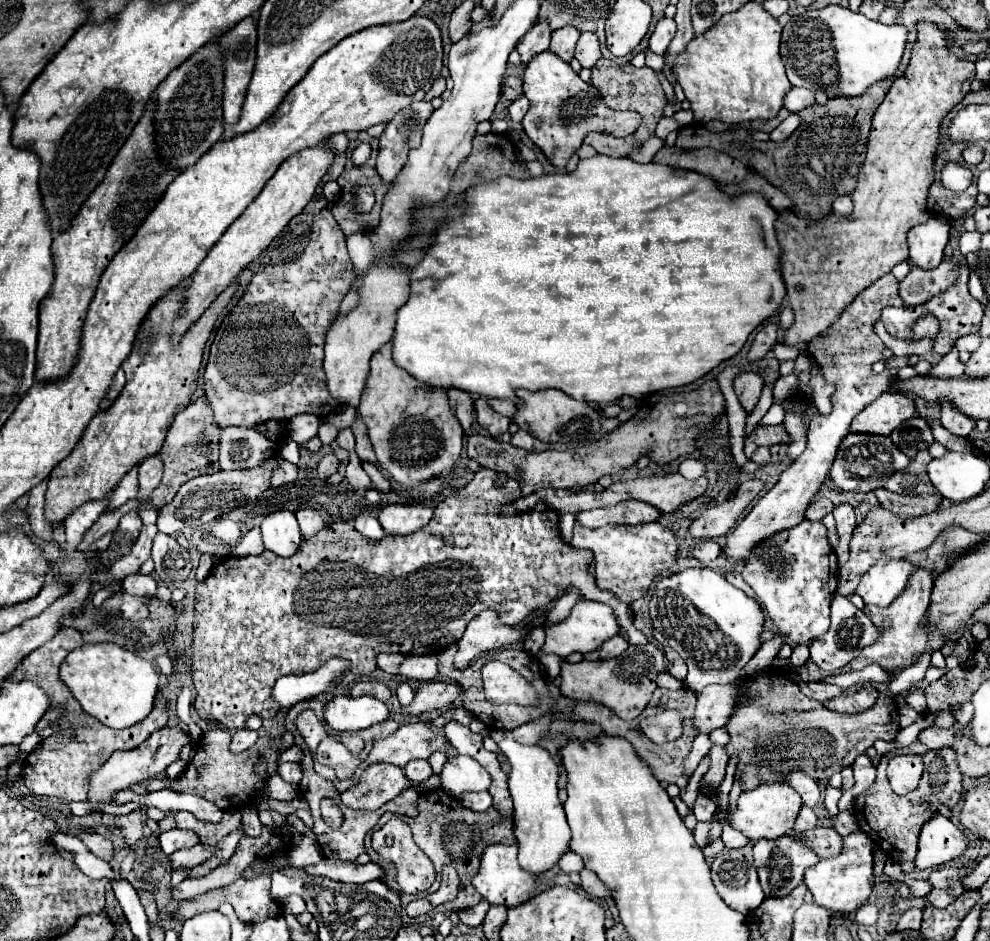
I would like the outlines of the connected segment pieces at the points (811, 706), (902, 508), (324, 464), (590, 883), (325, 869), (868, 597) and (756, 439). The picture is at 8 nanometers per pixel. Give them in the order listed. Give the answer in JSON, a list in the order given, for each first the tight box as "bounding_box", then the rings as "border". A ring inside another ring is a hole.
[{"bounding_box":[725,676,899,790],"border":[[[747,676],[743,686],[745,686],[745,692],[741,694],[733,714],[729,716],[729,720],[725,724],[729,738],[731,738],[729,744],[725,746],[725,750],[727,750],[729,758],[737,760],[735,778],[739,780],[743,790],[753,790],[753,788],[757,788],[757,784],[765,784],[765,782],[785,782],[787,774],[795,768],[805,772],[809,778],[813,778],[817,782],[827,782],[831,778],[831,774],[841,772],[843,766],[853,764],[853,760],[857,756],[861,756],[867,748],[871,748],[875,740],[891,742],[891,740],[895,740],[895,736],[899,732],[899,714],[897,714],[897,706],[895,706],[895,700],[891,694],[879,694],[877,702],[865,712],[837,714],[837,712],[825,708],[821,702],[807,700],[793,680],[769,686],[769,682],[761,680],[761,676],[757,676],[757,678]],[[789,700],[795,700],[795,702],[801,700],[805,704],[799,710],[795,710],[795,708],[789,708]]]},{"bounding_box":[873,488,941,516],"border":[[[875,488],[873,494],[877,496],[879,504],[883,504],[885,508],[889,508],[893,514],[897,516],[921,516],[921,514],[929,514],[933,512],[939,502],[941,502],[941,494],[921,494],[921,496],[897,496],[895,492],[889,492],[887,488]]]},{"bounding_box":[317,454,339,480],"border":[[[325,454],[319,464],[317,464],[317,474],[321,480],[325,480],[327,476],[335,474],[337,472],[337,466],[339,466],[339,460],[333,456],[333,454]]]},{"bounding_box":[581,870,609,898],"border":[[[589,870],[581,872],[581,888],[591,898],[601,898],[601,896],[605,898],[605,896],[609,896],[609,890],[605,888],[605,884]]]},{"bounding_box":[305,858,381,884],"border":[[[323,858],[319,864],[307,866],[305,870],[313,876],[325,876],[325,878],[331,878],[337,882],[355,882],[355,884],[363,884],[363,882],[381,878],[381,868],[373,862],[361,866],[355,862],[341,862],[341,860]]]},{"bounding_box":[855,552,915,606],"border":[[[881,552],[881,558],[869,568],[855,590],[863,598],[865,604],[889,606],[905,588],[915,572],[915,564],[907,560],[893,560],[887,552]]]},{"bounding_box":[745,424,789,458],"border":[[[779,424],[779,426],[757,426],[751,432],[751,436],[745,438],[745,455],[747,458],[751,458],[759,446],[773,446],[773,444],[783,444],[783,442],[789,442],[789,436],[787,436],[783,424]]]}]

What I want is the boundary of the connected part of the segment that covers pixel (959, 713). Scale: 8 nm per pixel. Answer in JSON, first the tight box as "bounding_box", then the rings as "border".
{"bounding_box":[955,702,973,738],"border":[[[971,702],[963,705],[959,710],[955,711],[955,718],[959,724],[959,733],[957,738],[960,737],[963,728],[970,722],[973,716],[973,705]]]}

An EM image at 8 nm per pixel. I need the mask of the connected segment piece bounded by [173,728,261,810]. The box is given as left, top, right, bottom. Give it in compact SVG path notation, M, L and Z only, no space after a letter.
M211 728L203 734L203 738L197 744L197 752L193 760L187 764L187 770L183 776L173 780L173 790L177 792L191 792L197 794L213 804L217 804L221 810L235 810L241 808L247 802L247 796L255 790L256 774L255 766L261 751L257 745L239 754L231 753L231 735L227 730Z

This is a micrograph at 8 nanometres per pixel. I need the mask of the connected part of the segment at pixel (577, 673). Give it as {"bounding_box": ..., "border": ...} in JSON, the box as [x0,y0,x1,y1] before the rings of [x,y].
{"bounding_box":[561,642,665,720],"border":[[[647,642],[647,644],[629,644],[629,648],[611,660],[597,660],[597,662],[587,662],[581,660],[577,664],[569,664],[563,662],[561,666],[561,694],[571,698],[571,700],[585,700],[585,702],[597,702],[597,704],[605,704],[607,708],[611,708],[617,716],[621,716],[621,720],[635,720],[643,708],[647,706],[647,702],[651,700],[657,684],[657,676],[661,672],[665,672],[665,654],[663,650],[655,644],[655,642]]]}

